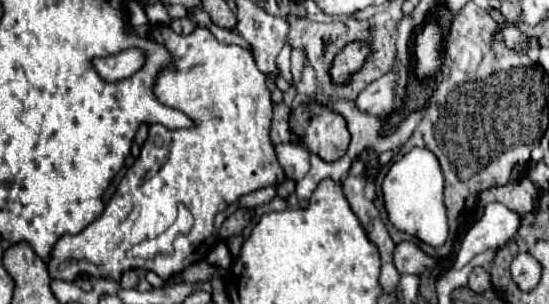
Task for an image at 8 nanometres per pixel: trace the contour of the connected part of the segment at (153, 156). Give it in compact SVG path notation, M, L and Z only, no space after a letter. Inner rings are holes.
M201 25L187 37L177 35L169 27L155 27L153 39L173 53L173 65L157 77L157 99L167 107L181 109L197 125L177 131L161 125L149 127L149 137L137 163L127 171L101 217L79 235L65 235L57 241L49 263L49 275L53 279L75 281L79 275L89 273L91 277L107 275L119 281L121 273L137 267L169 279L185 267L203 261L215 247L219 237L217 229L213 229L213 219L221 209L225 211L247 193L285 181L285 173L269 141L271 93L265 75L255 69L253 55L239 45L221 45ZM179 203L191 211L195 225L189 235L177 237L173 255L145 265L123 265L133 263L125 255L127 249L157 237L175 221Z

